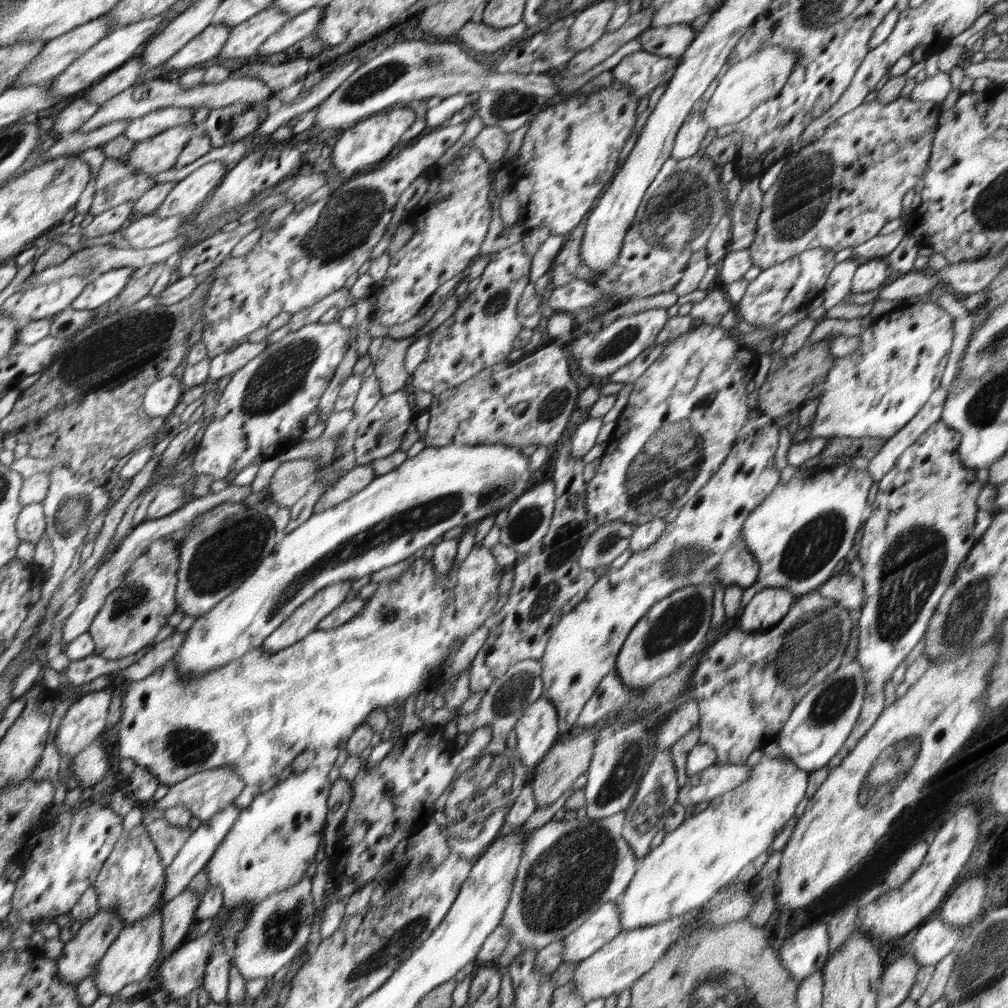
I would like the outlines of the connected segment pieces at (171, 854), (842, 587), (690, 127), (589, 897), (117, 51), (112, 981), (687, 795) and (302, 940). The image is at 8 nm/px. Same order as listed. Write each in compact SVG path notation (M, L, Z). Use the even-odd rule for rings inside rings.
M163 818L155 819L145 829L149 831L149 837L157 845L157 853L166 864L174 860L185 840L191 835L189 827L172 826Z
M847 571L843 575L830 577L817 592L844 609L857 611L857 614L860 614L865 603L863 577Z
M700 112L688 116L688 119L678 130L671 150L672 158L682 160L702 154L701 142L705 139L706 132L709 130L708 125L704 122L704 117L705 114L700 114Z
M624 813L599 821L589 820L587 817L570 821L551 820L531 833L527 838L501 920L501 926L507 926L511 934L504 952L493 963L496 968L508 967L526 949L536 949L538 952L551 942L563 939L574 932L599 905L616 901L625 892L637 872L639 861L633 848L620 835L623 822Z
M164 13L157 14L152 18L147 18L134 24L129 24L122 28L116 27L110 31L105 37L102 37L92 48L88 48L86 52L78 56L64 72L58 74L52 82L50 88L50 97L62 97L62 95L79 95L80 92L88 90L92 83L98 83L104 76L123 66L126 62L136 58L148 41L150 36L154 36L158 32L160 21Z
M154 913L149 917L141 918L137 923L124 927L94 970L99 993L115 997L127 984L144 980L150 968L162 956L162 934L163 916L161 913Z
M714 763L695 775L687 776L688 780L679 787L677 802L685 808L690 805L704 806L724 791L742 784L748 775L749 769L746 764L720 766Z
M306 875L296 885L266 897L252 908L248 922L235 942L234 953L234 966L246 980L262 977L271 979L280 968L298 956L296 952L306 946L316 914L310 889L311 879Z

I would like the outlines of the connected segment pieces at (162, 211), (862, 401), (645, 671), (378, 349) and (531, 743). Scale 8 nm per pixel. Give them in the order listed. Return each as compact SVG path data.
M211 161L176 183L155 211L160 219L197 212L226 175L226 165Z
M926 300L926 304L914 304L914 306L910 306L906 310L900 310L900 312L896 310L892 314L884 316L884 318L880 316L880 320L876 320L876 324L872 322L872 326L859 335L860 346L854 353L848 353L843 357L835 357L831 369L825 376L825 381L819 386L821 394L817 409L815 410L815 417L807 427L799 427L795 435L791 438L791 443L800 442L801 440L812 440L816 437L826 438L838 436L862 438L863 436L870 436L872 438L884 438L887 440L891 436L894 436L905 424L910 422L911 418L914 418L914 415L926 404L929 396L939 387L943 370L948 362L950 346L953 343L954 320L955 318L947 310L944 310L936 303L928 304L928 300Z
M709 584L694 585L675 591L656 602L648 613L637 622L630 638L626 641L626 646L622 645L622 654L618 653L618 676L629 688L641 688L654 684L658 678L666 677L678 670L691 654L700 646L705 639L706 633L711 628L713 617L713 604L715 592Z
M388 336L373 338L368 347L368 356L374 366L373 375L376 376L382 396L394 394L406 384L409 372L404 366L404 345Z
M540 697L524 709L513 731L517 738L515 750L526 768L540 764L561 738L559 720L556 704L548 698Z

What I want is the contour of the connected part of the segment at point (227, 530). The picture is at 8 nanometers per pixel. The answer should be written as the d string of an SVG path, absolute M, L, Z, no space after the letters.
M222 505L221 508L212 509L211 513L202 513L196 518L200 521L194 526L180 550L182 550L182 570L178 570L178 608L187 616L201 616L214 609L230 594L235 593L248 578L252 577L278 544L277 532L269 514L258 512L255 508L246 508L246 505Z

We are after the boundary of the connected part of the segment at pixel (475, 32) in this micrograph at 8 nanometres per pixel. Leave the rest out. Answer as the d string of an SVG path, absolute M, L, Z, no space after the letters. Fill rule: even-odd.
M477 18L474 22L467 22L465 28L461 30L458 36L462 36L464 40L464 47L472 48L476 52L486 52L488 56L494 52L504 48L506 44L517 44L523 40L524 32L526 32L526 25L520 21L514 26L508 28L492 28L482 24Z

